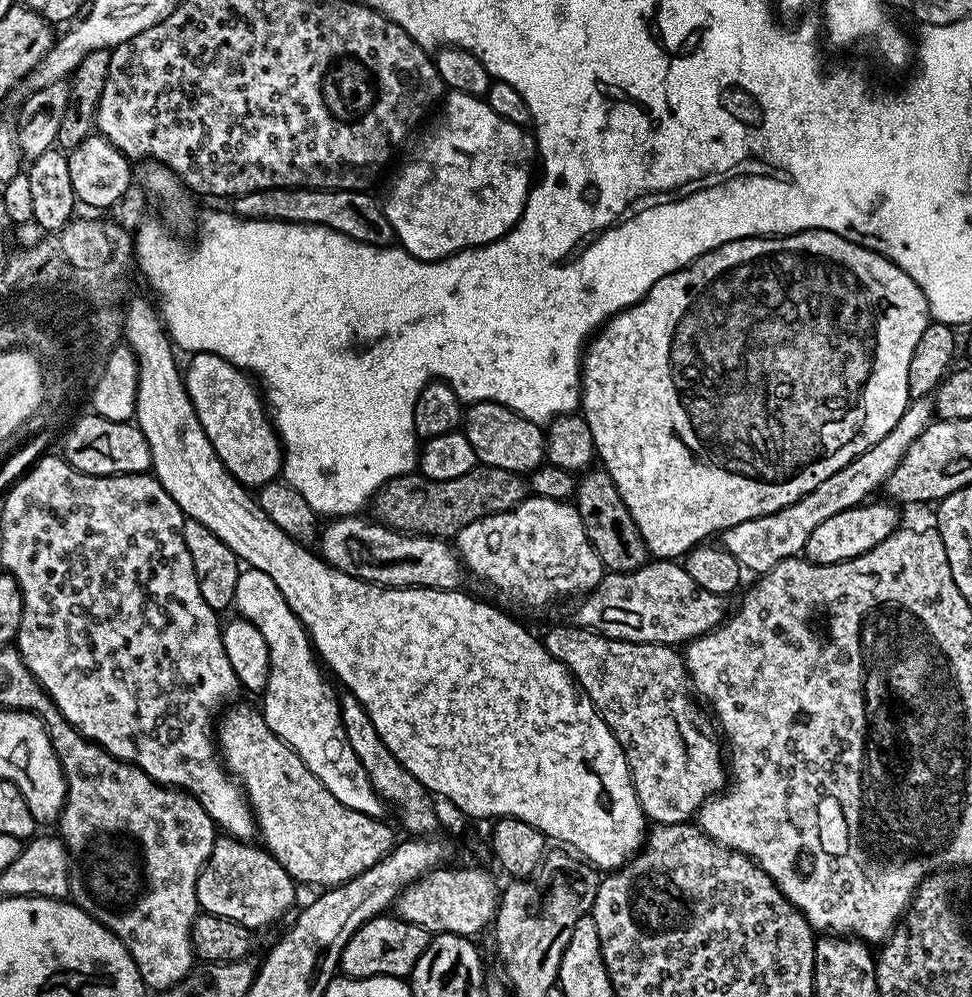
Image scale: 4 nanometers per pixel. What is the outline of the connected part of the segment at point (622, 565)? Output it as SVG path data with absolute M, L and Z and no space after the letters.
M593 466L583 473L576 482L574 503L578 514L582 518L582 526L586 530L586 538L594 546L598 558L604 563L608 572L633 572L647 564L650 553L634 518L630 518L630 510L626 502L622 502L622 494L618 494L618 486L614 486L614 478L603 466Z

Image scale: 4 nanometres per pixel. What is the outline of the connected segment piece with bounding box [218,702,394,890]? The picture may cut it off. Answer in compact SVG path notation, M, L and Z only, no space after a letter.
M233 703L219 721L218 748L228 771L248 798L252 815L256 818L259 839L264 839L263 847L292 875L292 879L301 885L321 884L319 887L327 890L344 884L350 878L358 878L362 870L370 870L370 866L388 855L394 847L391 826L383 824L383 819L350 810L350 806L338 802L338 798L334 798L334 794L330 794L330 790L326 790L326 786L322 786L319 778L309 770L306 762L298 758L296 751L270 730L263 711L256 709L255 712L250 705L240 703Z

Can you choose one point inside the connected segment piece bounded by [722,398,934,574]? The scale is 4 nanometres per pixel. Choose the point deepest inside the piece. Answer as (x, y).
(760, 543)

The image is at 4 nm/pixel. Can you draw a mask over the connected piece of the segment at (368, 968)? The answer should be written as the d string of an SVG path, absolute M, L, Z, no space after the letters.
M381 914L367 920L356 931L354 938L346 942L342 950L339 971L354 980L371 976L411 977L414 966L418 958L422 958L429 939L429 932L422 926L406 922L395 914Z

